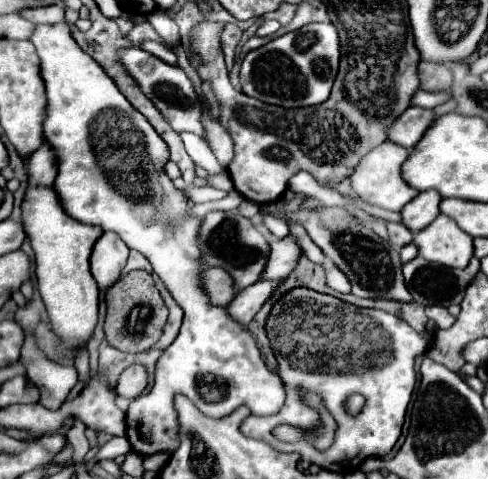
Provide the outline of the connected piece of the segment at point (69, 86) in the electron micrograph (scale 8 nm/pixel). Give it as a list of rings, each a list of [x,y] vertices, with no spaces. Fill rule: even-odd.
[[[66,22],[36,24],[30,42],[36,46],[36,54],[40,58],[40,72],[46,86],[48,104],[42,122],[42,132],[44,140],[54,148],[56,154],[58,176],[52,188],[58,194],[64,212],[82,224],[98,224],[104,230],[116,232],[128,244],[128,248],[142,252],[150,260],[154,272],[162,278],[174,300],[184,310],[184,322],[178,338],[162,352],[162,356],[156,362],[156,382],[152,390],[144,398],[134,398],[126,412],[126,438],[131,449],[136,450],[138,454],[154,454],[172,452],[174,446],[178,446],[178,420],[173,409],[173,396],[176,392],[188,396],[196,404],[196,408],[200,408],[200,412],[204,412],[210,418],[222,418],[242,404],[248,406],[254,416],[276,414],[286,398],[282,378],[260,362],[262,356],[250,332],[244,326],[234,324],[234,320],[226,316],[224,308],[210,306],[206,294],[200,288],[200,272],[204,268],[202,260],[198,260],[196,238],[198,224],[202,218],[190,216],[186,212],[188,200],[184,192],[176,190],[172,186],[172,180],[162,172],[162,166],[168,160],[166,142],[156,134],[150,122],[138,110],[134,110],[132,104],[118,92],[116,84],[106,76],[106,72],[102,72],[102,68],[98,68],[98,64],[94,64],[94,60],[86,56],[82,48],[78,48],[74,38],[70,36],[70,28]],[[106,172],[142,172],[142,176],[146,178],[112,178],[106,176]]]

